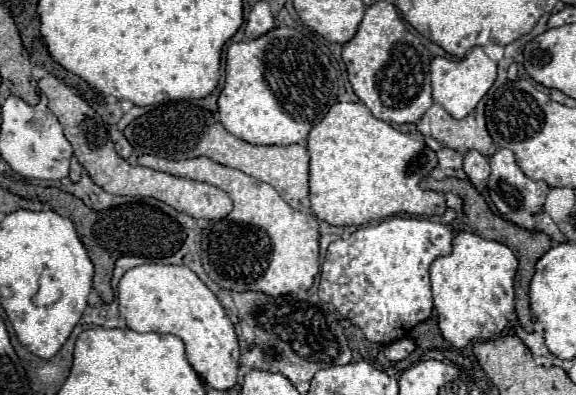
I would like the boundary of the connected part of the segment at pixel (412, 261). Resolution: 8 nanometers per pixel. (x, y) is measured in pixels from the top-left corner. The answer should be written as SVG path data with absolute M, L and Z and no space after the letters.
M392 217L376 225L360 227L348 239L330 243L324 265L322 265L318 295L322 301L332 303L342 313L342 317L350 319L356 327L360 327L368 341L388 345L396 339L406 337L412 327L416 327L418 323L430 317L432 291L430 291L428 269L434 259L450 255L452 239L454 239L454 233L448 225L434 223L428 219Z

